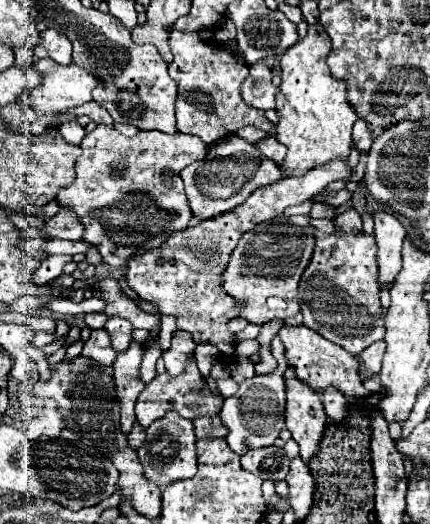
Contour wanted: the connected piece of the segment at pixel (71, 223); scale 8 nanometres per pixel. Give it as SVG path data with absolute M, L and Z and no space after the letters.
M61 207L58 215L46 221L40 233L42 237L60 237L60 239L76 241L76 239L82 239L82 223L78 223L78 219L70 215L70 211Z

